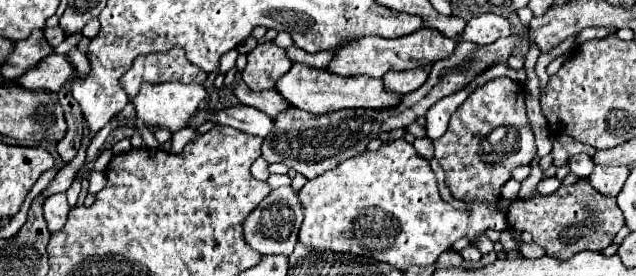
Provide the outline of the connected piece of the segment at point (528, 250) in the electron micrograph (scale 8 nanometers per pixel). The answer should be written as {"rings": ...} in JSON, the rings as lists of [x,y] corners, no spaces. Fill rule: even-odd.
{"rings":[[[510,227],[507,231],[511,233],[513,239],[518,243],[520,252],[525,258],[534,259],[546,255],[545,250],[536,243],[523,243],[520,239],[520,232],[514,231]]]}

